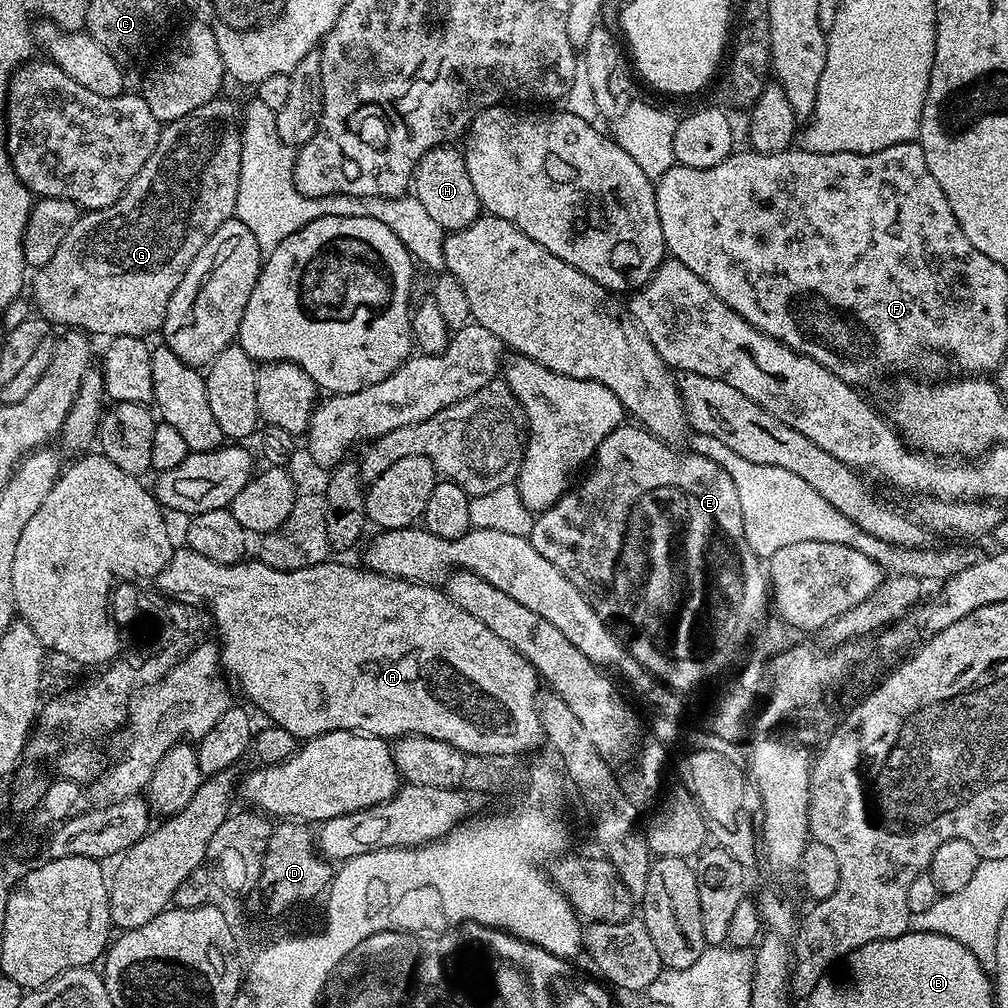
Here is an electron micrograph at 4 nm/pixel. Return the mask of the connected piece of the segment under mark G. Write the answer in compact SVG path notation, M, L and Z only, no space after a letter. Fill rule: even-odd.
M217 98L206 102L206 106L198 106L198 110L194 110L194 114L186 114L186 118L178 118L174 122L163 125L160 141L154 150L154 154L150 154L146 166L142 166L142 170L134 177L132 185L121 194L118 202L114 202L105 208L85 211L80 220L74 222L70 234L66 234L66 238L62 238L62 246L58 246L58 250L54 250L54 258L50 258L50 262L46 262L46 266L35 269L33 276L36 277L33 280L31 277L30 280L30 292L32 288L30 300L35 311L49 324L53 326L65 324L63 326L65 329L79 330L87 332L93 337L104 336L103 338L114 336L148 338L151 337L151 332L159 333L163 329L166 310L170 306L170 298L174 298L174 290L178 290L178 282L182 282L186 270L190 270L190 262L194 262L198 250L202 250L202 246L206 246L208 239L224 223L233 219L236 215L238 182L240 181L240 171L242 170L242 112L238 104L236 108L234 101L224 99Z

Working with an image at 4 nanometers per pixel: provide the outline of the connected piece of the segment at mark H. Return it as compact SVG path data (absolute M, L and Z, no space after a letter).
M456 146L431 148L420 159L414 177L414 195L418 198L418 202L422 202L422 207L430 213L430 218L434 218L434 222L444 227L445 233L462 230L482 215L474 182L470 182L470 174L466 171L464 153Z

